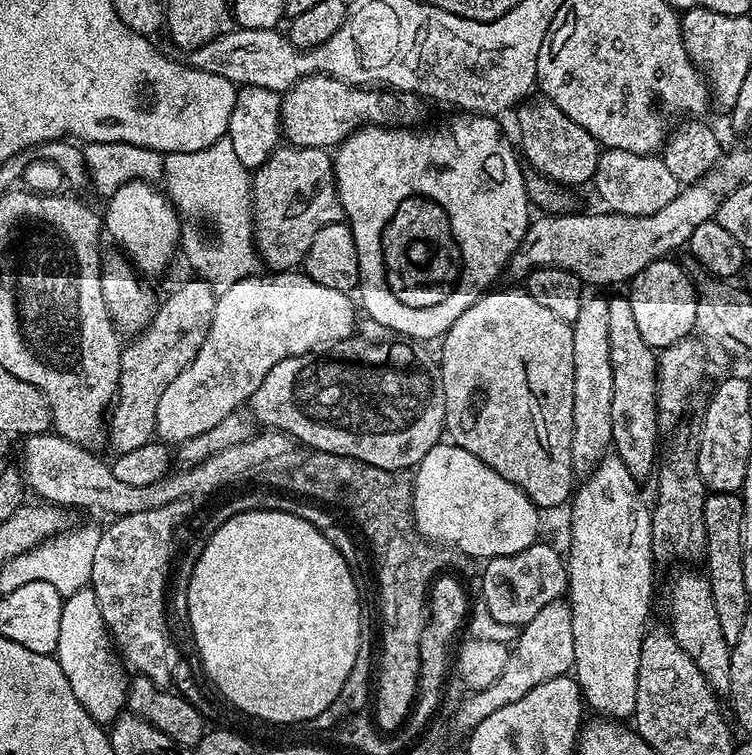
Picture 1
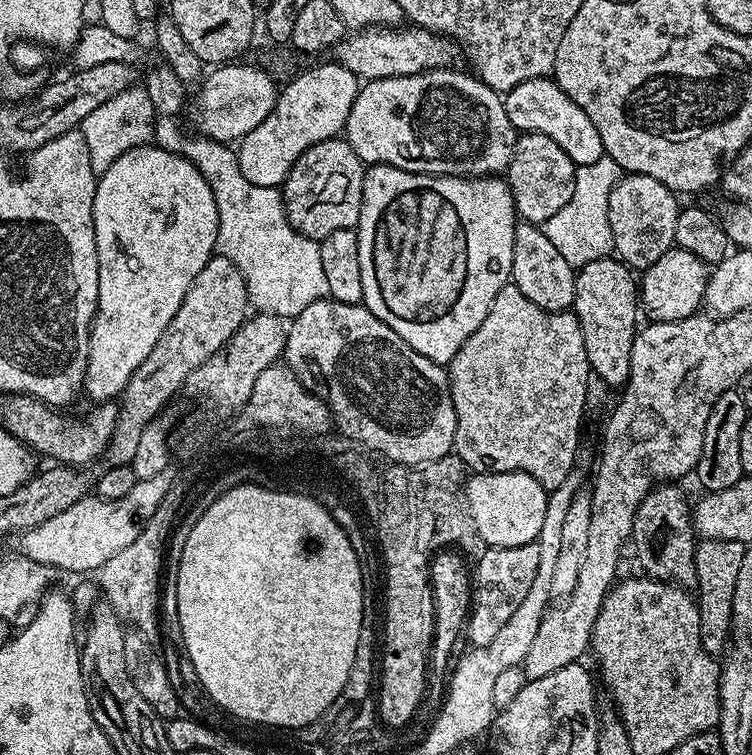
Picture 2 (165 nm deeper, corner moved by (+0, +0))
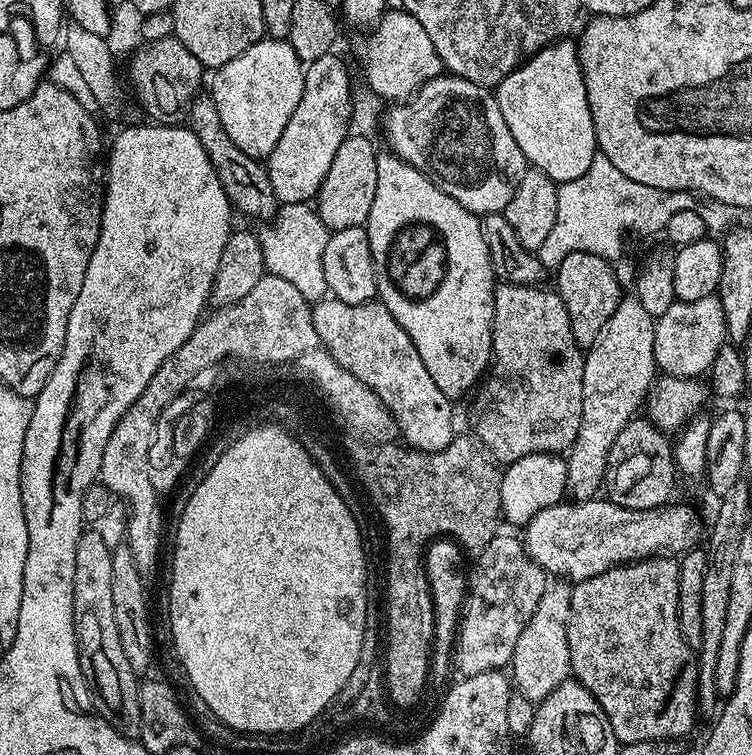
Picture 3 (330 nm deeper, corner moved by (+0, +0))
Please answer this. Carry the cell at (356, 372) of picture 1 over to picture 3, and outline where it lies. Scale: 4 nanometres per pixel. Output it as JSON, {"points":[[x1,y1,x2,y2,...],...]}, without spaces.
{"points":[[323,298,312,304,312,321,322,347,335,358,338,366,350,370,354,378,370,386,388,413,395,419,402,418,406,430,408,426,412,428,408,430,410,434,422,434,432,420,454,420,453,401,438,390,410,334,398,326,394,314,384,304,347,304,335,298]]}

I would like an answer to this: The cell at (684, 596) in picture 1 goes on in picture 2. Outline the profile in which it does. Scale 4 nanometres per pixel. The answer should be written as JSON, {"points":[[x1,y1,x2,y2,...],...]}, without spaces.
{"points":[[675,483,657,484,650,488,646,498,632,515,631,547,636,547,643,575,653,580,664,580,668,584,678,584,689,590,696,587,696,545,697,533,694,531,690,515,690,500]]}

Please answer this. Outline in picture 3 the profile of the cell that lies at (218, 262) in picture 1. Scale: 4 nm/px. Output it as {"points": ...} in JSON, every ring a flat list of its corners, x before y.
{"points":[[285,204,277,209,273,220,259,231,265,271,271,276,285,278,310,302,323,299,328,292,322,269,322,254,331,236,315,209,309,204]]}

